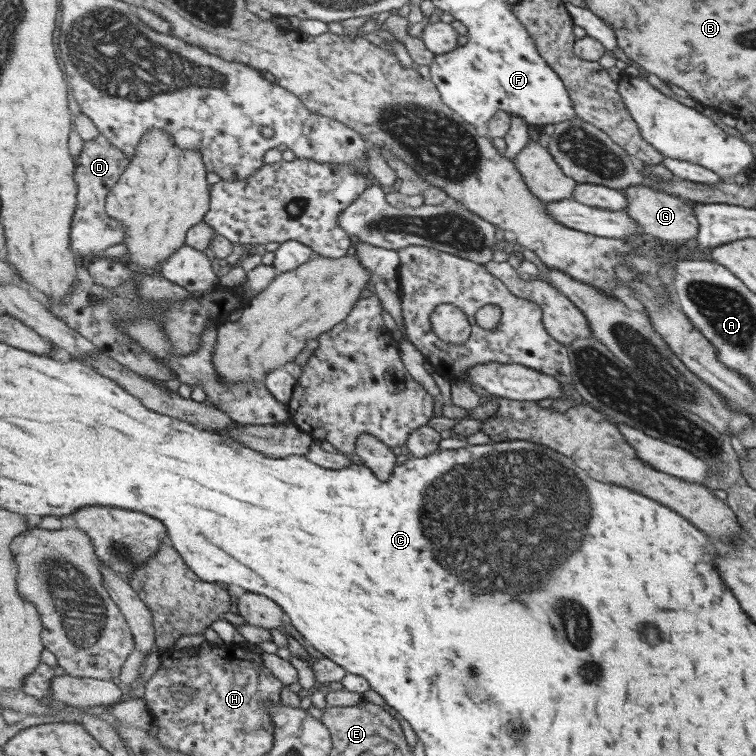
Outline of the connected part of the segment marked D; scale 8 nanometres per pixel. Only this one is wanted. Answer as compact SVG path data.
M103 135L84 143L80 153L75 178L78 181L78 210L74 214L72 223L72 247L77 254L89 254L92 252L101 256L103 250L121 244L126 237L126 228L106 211L106 202L109 192L122 178L130 164L130 159L111 144L111 141Z

